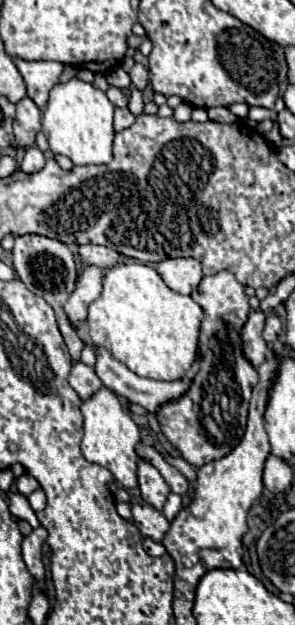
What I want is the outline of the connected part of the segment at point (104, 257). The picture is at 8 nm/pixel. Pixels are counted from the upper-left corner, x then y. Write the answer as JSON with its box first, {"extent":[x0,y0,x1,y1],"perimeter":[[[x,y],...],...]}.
{"extent":[78,245,120,267],"perimeter":[[[78,245],[78,255],[86,265],[112,267],[120,261],[120,255],[114,249],[108,249],[102,245]]]}

